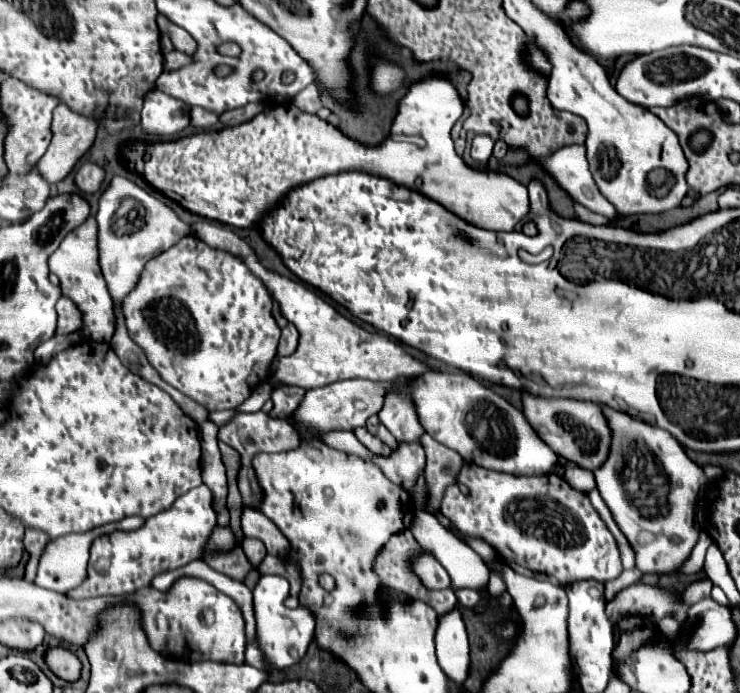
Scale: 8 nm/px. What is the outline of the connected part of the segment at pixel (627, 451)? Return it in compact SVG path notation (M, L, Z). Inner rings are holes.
M605 409L609 417L609 427L613 429L613 449L609 459L601 469L595 471L595 481L601 497L609 505L619 529L629 539L631 547L637 553L637 569L643 573L673 573L681 567L681 563L689 557L697 537L699 537L699 521L695 517L697 497L707 487L709 479L701 465L691 461L685 449L663 429L645 425L643 421L633 421L627 413L617 413L613 409Z

